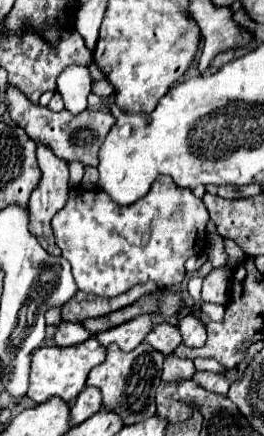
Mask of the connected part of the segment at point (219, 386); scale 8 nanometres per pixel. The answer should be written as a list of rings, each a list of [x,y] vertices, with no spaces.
[[[229,370],[229,372],[223,372],[223,374],[211,374],[211,372],[195,372],[193,374],[193,380],[209,390],[209,392],[215,392],[215,394],[227,394],[229,390],[229,384],[233,380],[237,380],[241,376],[241,370]]]

